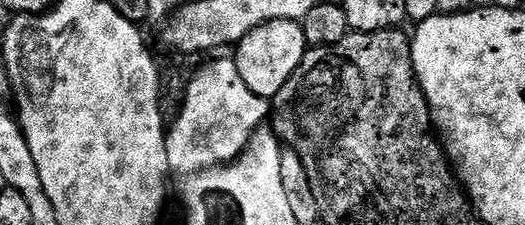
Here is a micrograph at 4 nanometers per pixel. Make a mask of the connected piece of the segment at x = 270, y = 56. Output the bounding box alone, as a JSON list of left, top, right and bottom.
[233,21,309,100]

